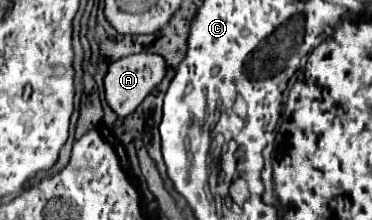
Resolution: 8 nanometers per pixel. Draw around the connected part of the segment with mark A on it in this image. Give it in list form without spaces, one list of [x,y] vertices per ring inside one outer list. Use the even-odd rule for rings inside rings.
[[[152,53],[128,55],[128,57],[122,57],[114,63],[110,63],[108,73],[104,77],[104,95],[106,95],[108,105],[120,119],[124,119],[126,115],[136,111],[136,107],[144,101],[144,97],[162,81],[164,73],[166,73],[164,59],[160,55],[152,55]]]

